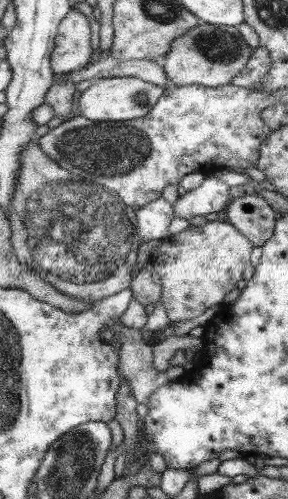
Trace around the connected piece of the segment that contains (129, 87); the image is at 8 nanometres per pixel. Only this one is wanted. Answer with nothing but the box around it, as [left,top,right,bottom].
[78,77,163,121]

